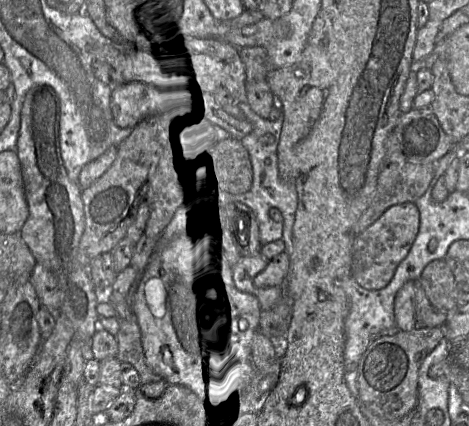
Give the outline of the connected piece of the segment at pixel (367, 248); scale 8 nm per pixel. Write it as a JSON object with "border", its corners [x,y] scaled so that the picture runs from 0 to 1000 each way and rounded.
{"border":[[[883,474],[838,481],[757,556],[748,646],[780,678],[812,678],[829,667],[851,617],[870,596],[893,540],[893,493]]]}

